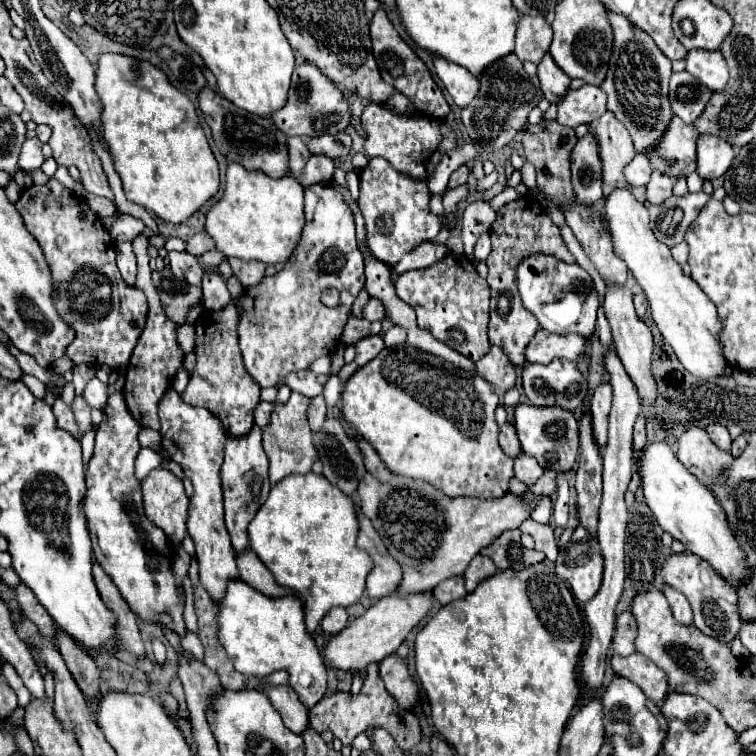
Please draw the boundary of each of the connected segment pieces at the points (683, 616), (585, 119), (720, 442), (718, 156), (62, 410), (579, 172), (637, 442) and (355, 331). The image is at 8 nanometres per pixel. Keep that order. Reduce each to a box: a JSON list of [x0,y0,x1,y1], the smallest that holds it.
[[662,586,692,626],[556,86,606,128],[705,422,732,451],[696,134,734,180],[52,398,80,438],[570,134,602,206],[634,416,646,452],[340,316,382,346]]

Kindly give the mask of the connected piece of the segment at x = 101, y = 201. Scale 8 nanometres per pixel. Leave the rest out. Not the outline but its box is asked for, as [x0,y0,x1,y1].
[86,194,116,220]

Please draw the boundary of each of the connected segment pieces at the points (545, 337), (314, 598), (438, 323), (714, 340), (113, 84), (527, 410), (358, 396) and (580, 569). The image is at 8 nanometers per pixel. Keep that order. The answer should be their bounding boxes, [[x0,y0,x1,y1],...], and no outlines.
[[526,328,586,364],[248,474,372,636],[396,252,490,362],[604,188,728,378],[96,54,220,224],[514,404,578,472],[342,344,514,498],[556,528,602,604]]

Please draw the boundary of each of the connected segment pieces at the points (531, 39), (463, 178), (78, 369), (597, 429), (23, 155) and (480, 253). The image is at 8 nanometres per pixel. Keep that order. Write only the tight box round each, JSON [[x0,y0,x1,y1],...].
[[514,14,552,64],[448,164,472,188],[72,366,94,396],[592,382,612,448],[18,138,44,172],[474,232,490,262]]

